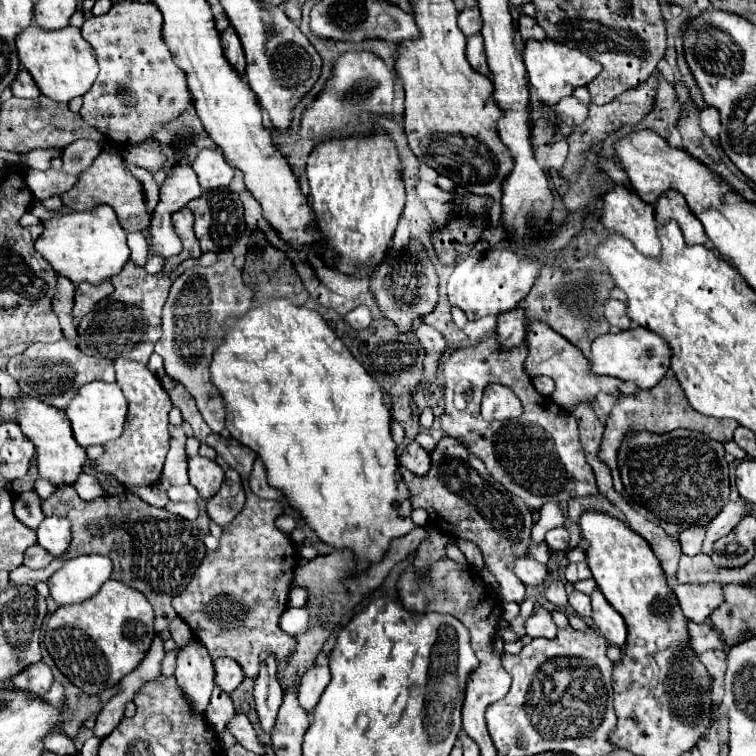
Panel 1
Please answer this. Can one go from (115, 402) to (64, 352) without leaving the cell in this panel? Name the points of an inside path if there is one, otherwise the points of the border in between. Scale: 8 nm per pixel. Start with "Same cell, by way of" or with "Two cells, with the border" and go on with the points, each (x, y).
Two cells, with the border (65, 411), (71, 400), (78, 396), (79, 388), (82, 388), (85, 384), (94, 381), (116, 383)

